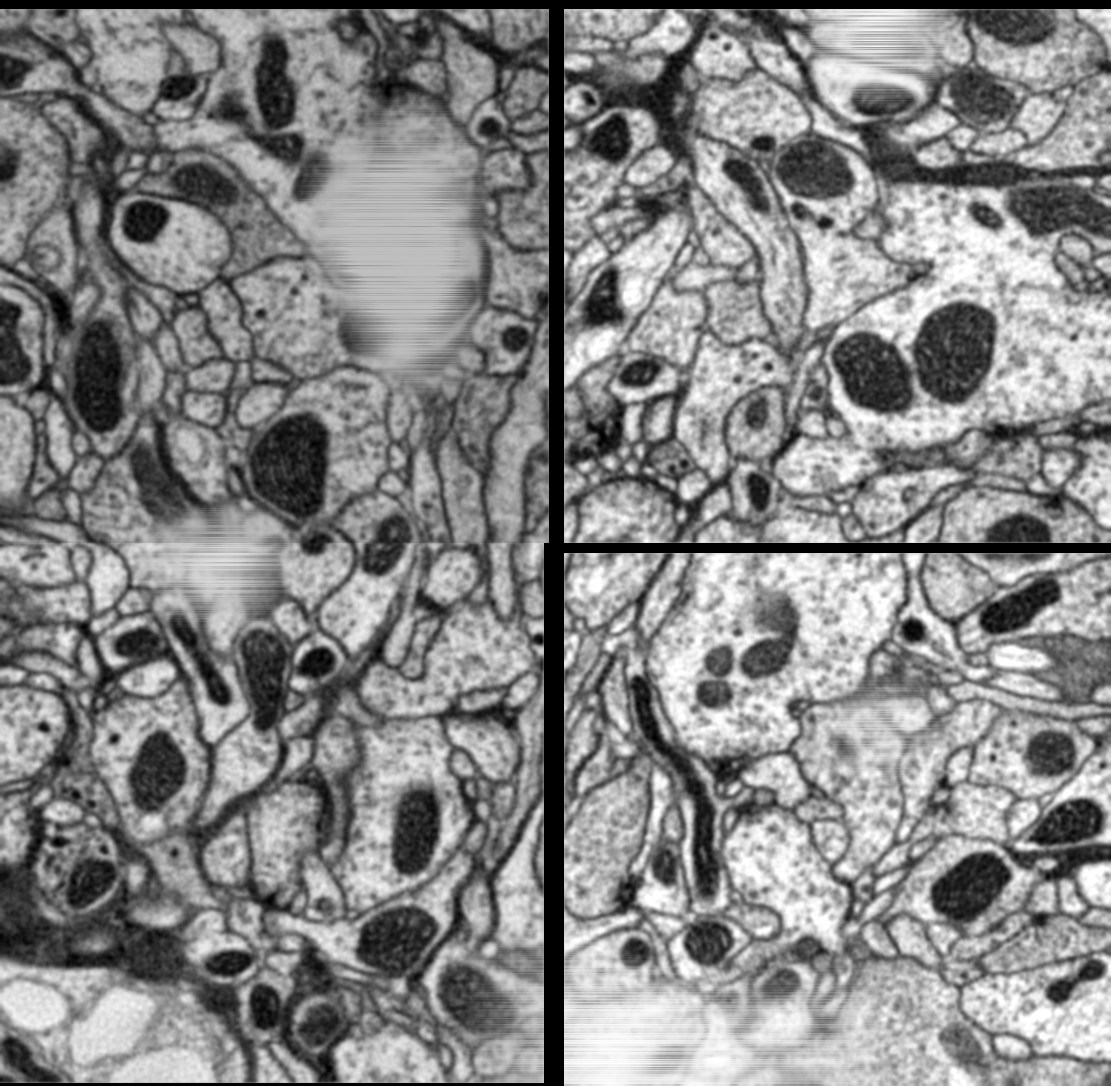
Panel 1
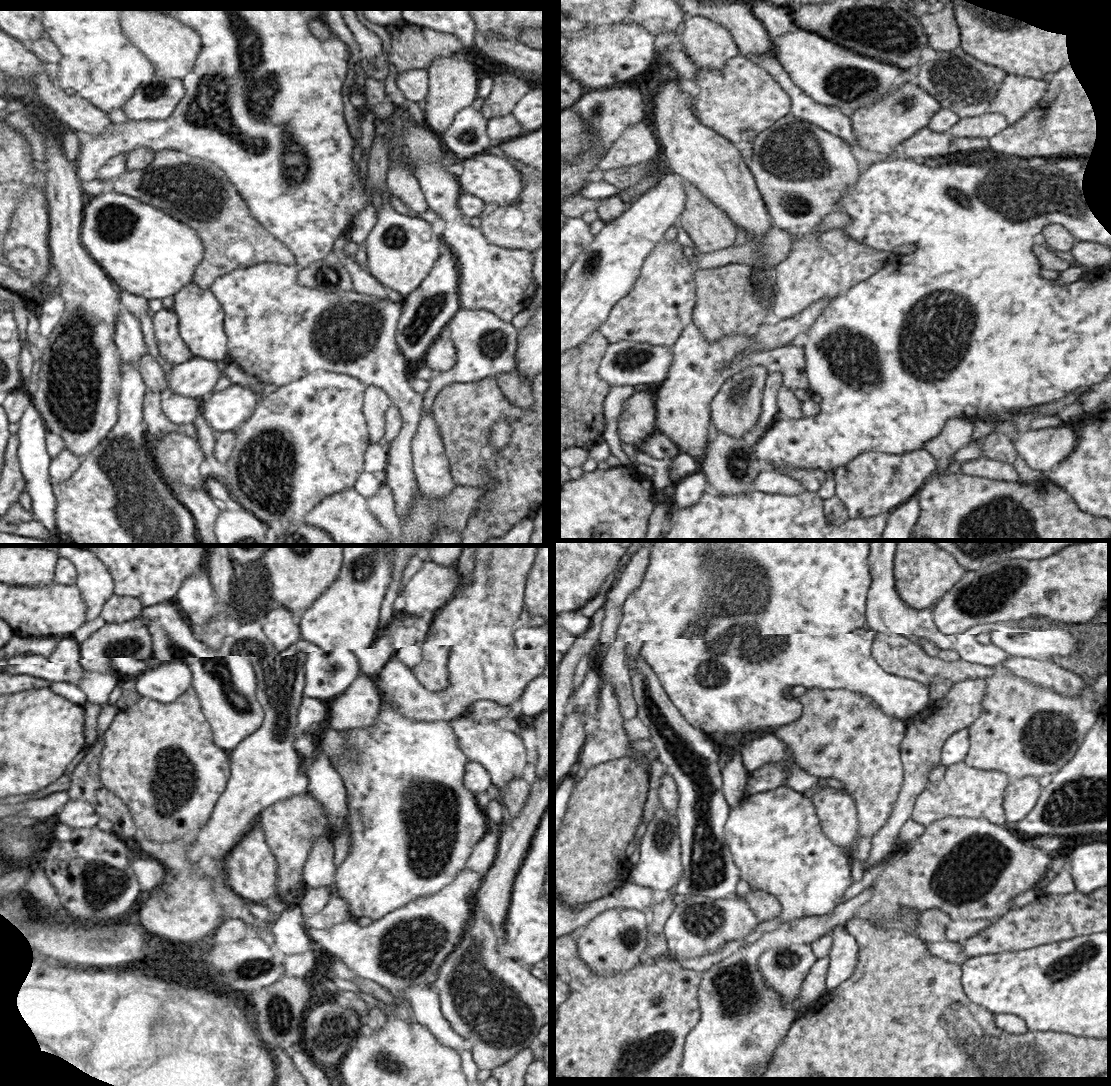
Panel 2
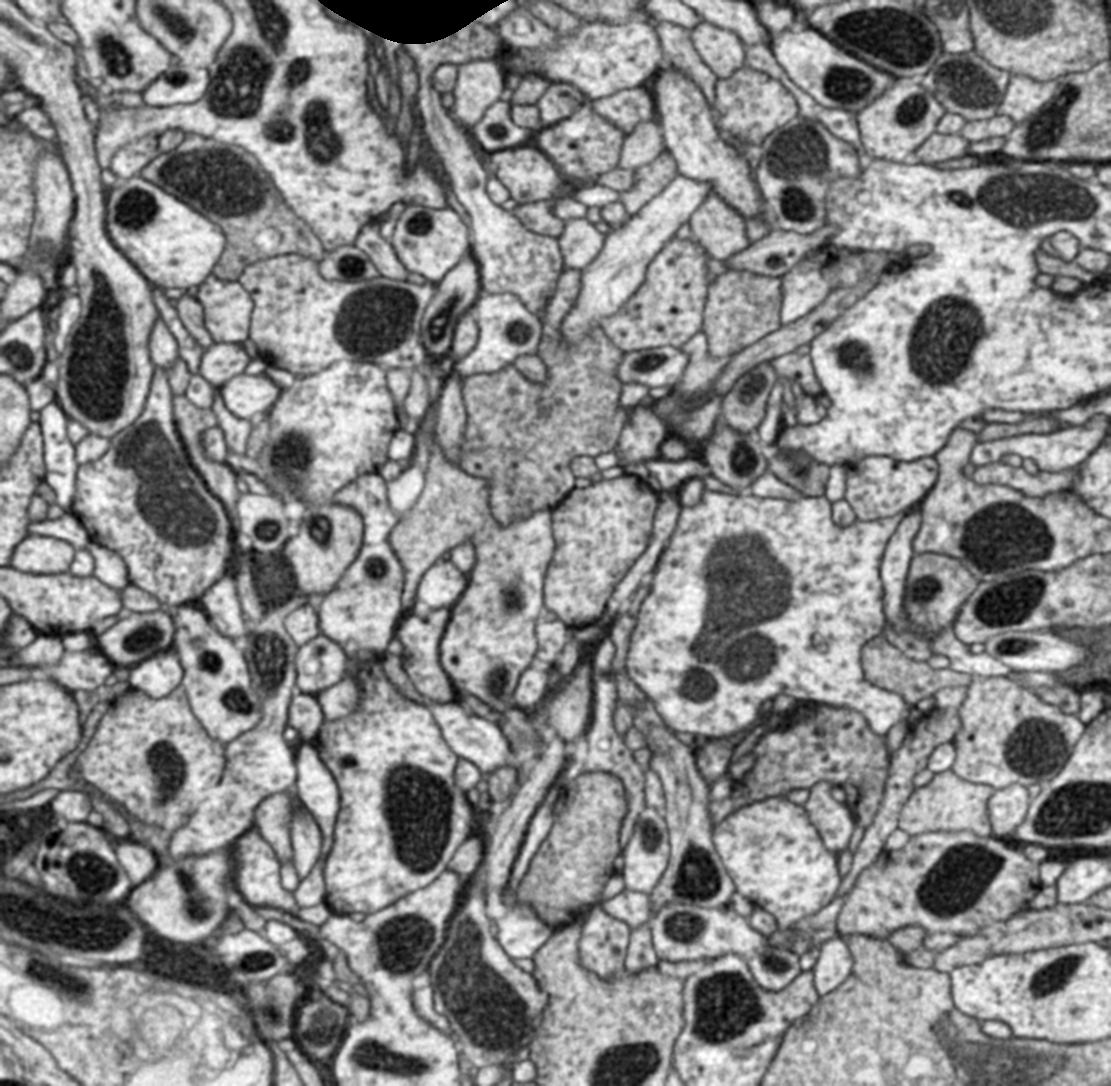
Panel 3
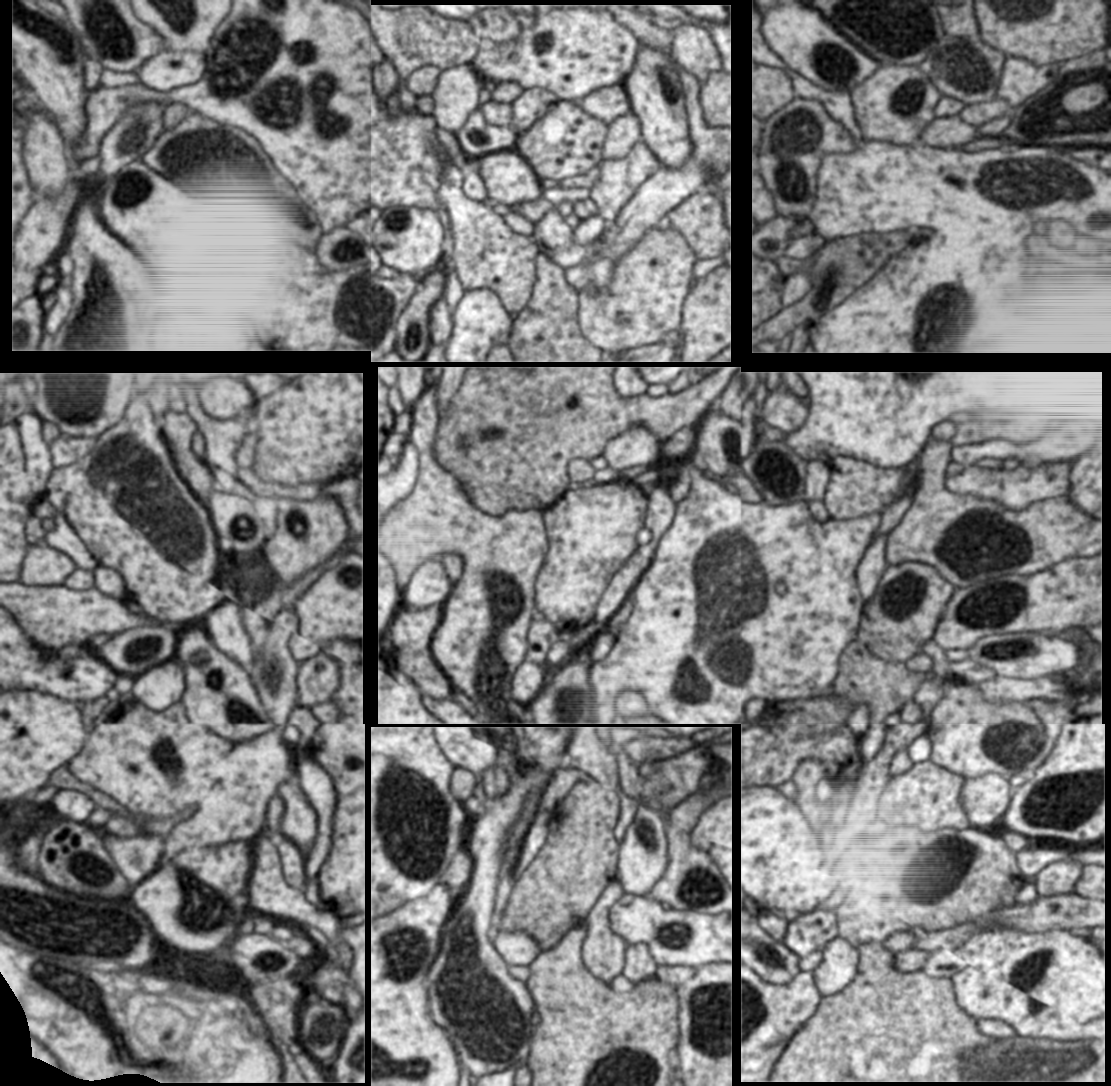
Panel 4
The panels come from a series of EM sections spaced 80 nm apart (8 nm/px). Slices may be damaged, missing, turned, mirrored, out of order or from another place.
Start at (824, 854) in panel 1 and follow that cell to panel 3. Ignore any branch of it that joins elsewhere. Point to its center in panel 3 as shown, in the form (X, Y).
(832, 819)

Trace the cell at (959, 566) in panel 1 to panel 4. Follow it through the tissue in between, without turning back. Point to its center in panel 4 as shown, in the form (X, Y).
(894, 625)

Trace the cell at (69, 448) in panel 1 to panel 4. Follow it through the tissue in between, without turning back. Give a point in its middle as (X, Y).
(40, 463)

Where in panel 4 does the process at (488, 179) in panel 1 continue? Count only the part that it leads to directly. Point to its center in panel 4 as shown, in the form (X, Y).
(510, 179)

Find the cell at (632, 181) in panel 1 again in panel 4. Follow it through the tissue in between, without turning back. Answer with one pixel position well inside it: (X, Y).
(623, 133)

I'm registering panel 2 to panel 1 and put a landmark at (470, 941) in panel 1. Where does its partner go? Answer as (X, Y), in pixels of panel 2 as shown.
(488, 949)

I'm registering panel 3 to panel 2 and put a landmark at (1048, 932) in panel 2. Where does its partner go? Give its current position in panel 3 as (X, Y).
(1038, 942)

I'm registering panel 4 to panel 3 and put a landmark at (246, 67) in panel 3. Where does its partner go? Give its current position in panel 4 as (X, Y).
(247, 50)

